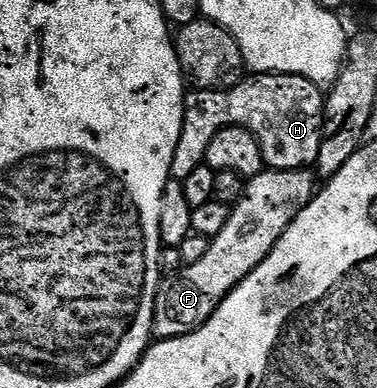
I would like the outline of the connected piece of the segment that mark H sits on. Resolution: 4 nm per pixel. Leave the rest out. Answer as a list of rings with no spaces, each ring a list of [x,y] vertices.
[[[254,73],[243,76],[239,85],[231,89],[191,88],[184,99],[184,119],[180,139],[176,143],[176,155],[172,155],[171,178],[175,181],[188,179],[196,167],[206,160],[208,143],[221,129],[239,125],[247,129],[260,143],[262,159],[266,169],[310,169],[318,160],[322,142],[322,122],[326,112],[324,93],[317,85],[295,73]]]

